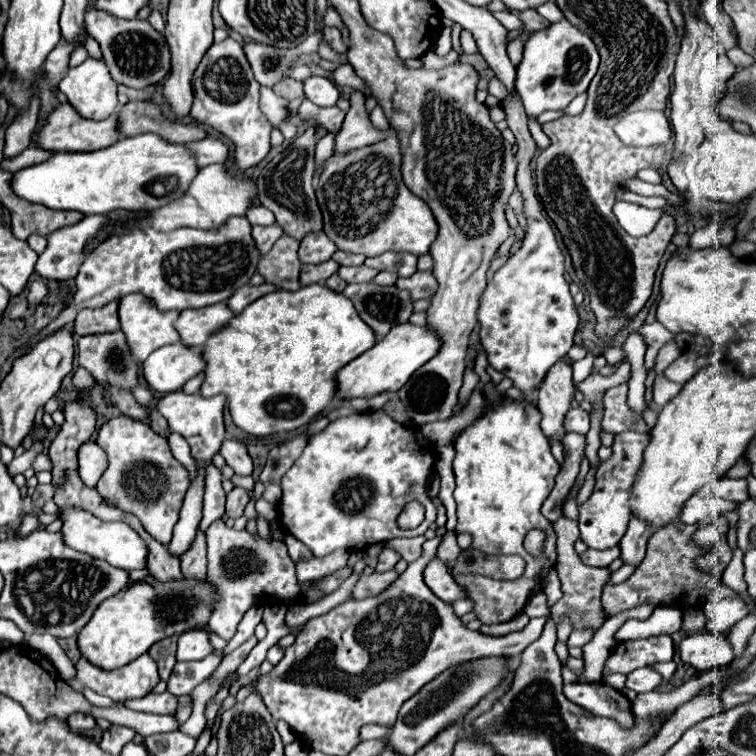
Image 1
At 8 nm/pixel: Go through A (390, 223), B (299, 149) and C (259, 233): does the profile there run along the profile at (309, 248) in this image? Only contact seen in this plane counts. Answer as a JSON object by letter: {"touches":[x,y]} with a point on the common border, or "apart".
{"A":{"touches":[330,239]},"B":{"touches":[310,232]},"C":"apart"}

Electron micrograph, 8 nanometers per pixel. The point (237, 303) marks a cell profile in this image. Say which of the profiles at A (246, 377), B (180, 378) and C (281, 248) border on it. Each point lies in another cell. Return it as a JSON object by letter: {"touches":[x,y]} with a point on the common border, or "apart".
{"A":{"touches":[254,301]},"B":"apart","C":{"touches":[271,283]}}

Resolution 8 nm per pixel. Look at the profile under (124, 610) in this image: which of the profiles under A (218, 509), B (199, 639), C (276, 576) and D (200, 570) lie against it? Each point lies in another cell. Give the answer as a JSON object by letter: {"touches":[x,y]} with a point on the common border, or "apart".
{"A":"apart","B":{"touches":[190,630]},"C":{"touches":[212,600]},"D":{"touches":[194,578]}}

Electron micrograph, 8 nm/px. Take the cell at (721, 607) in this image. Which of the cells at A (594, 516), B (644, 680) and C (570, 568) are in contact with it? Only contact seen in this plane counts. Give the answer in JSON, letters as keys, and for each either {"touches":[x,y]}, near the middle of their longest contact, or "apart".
{"A":"apart","B":"apart","C":"apart"}

